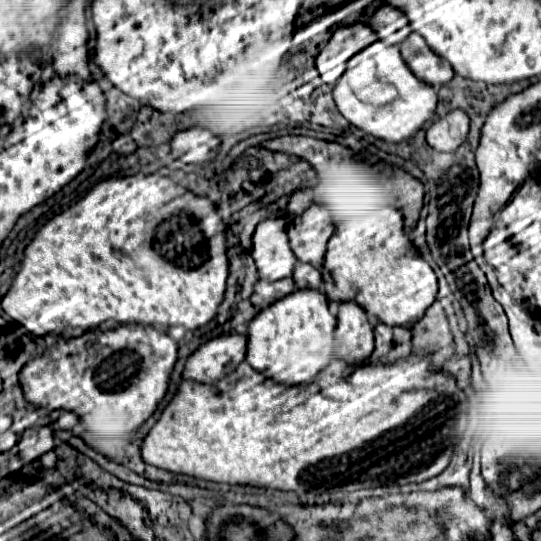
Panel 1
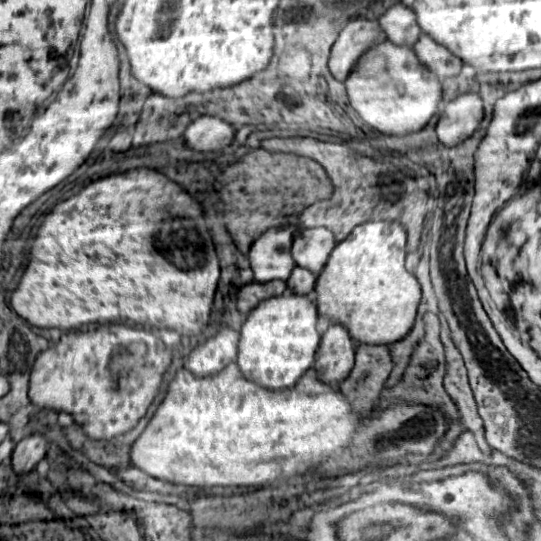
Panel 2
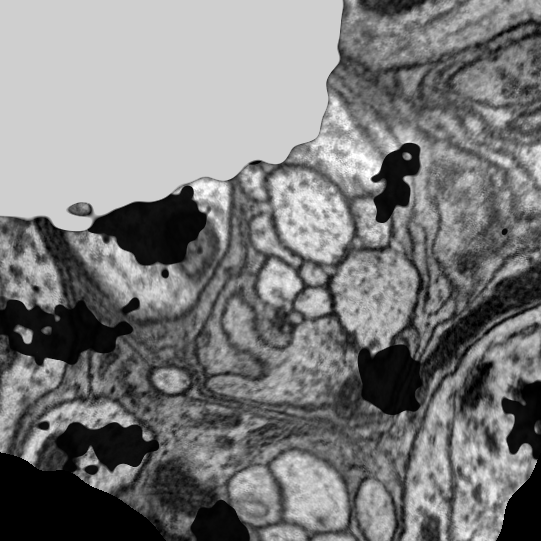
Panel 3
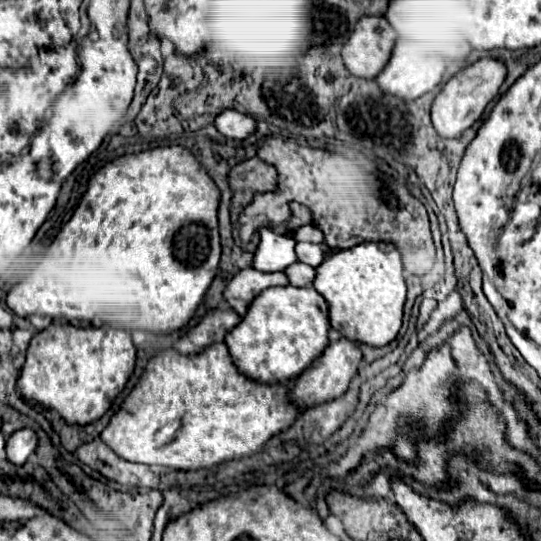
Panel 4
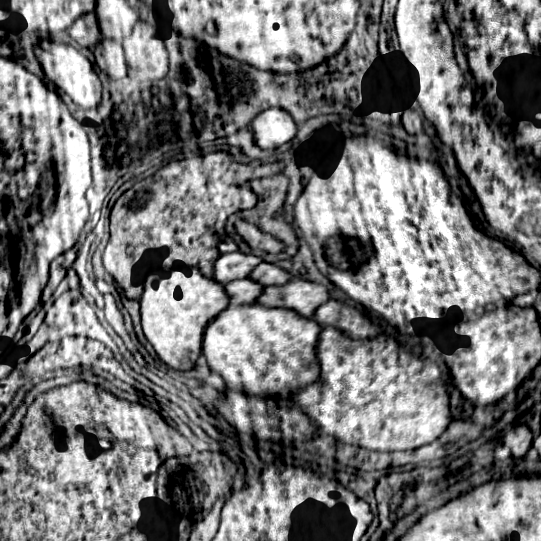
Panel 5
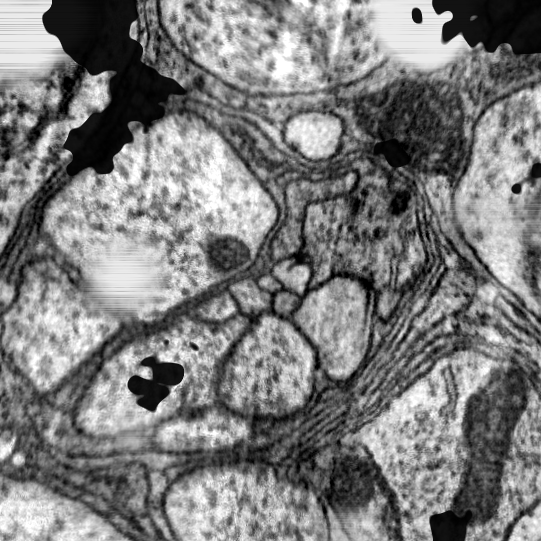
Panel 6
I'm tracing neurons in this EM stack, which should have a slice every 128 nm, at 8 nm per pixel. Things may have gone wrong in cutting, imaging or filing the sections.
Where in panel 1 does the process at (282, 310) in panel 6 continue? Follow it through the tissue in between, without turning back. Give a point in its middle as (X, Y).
(306, 276)

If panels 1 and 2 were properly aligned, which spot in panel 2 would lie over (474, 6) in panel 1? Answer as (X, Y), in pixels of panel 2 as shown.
(482, 2)

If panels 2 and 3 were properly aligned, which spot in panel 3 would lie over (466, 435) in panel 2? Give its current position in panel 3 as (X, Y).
(513, 214)

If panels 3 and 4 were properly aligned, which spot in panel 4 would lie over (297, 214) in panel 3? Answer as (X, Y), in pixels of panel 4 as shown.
(268, 323)

